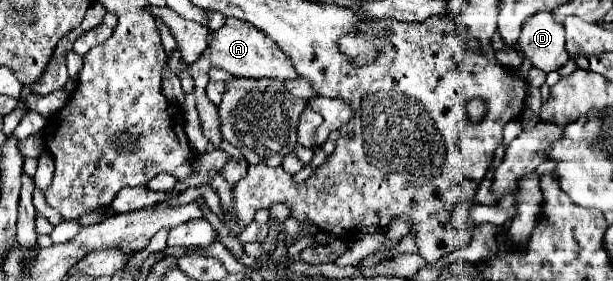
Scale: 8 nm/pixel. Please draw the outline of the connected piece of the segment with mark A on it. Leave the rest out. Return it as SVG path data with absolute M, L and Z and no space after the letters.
M228 17L226 23L216 29L212 33L212 39L206 47L206 51L198 57L198 61L194 65L188 66L188 72L194 77L194 95L198 101L198 113L200 113L200 121L204 123L204 131L206 137L212 145L220 145L222 143L222 133L220 133L220 115L218 109L212 109L210 101L206 99L206 85L208 85L208 71L216 67L216 69L224 69L236 77L272 77L272 79L296 79L298 73L290 61L290 57L286 57L286 53L282 53L282 49L278 49L278 45L274 45L274 41L270 41L270 37L266 37L266 33L262 33L260 29L254 29L252 25L246 25L246 21L238 21L234 17Z

